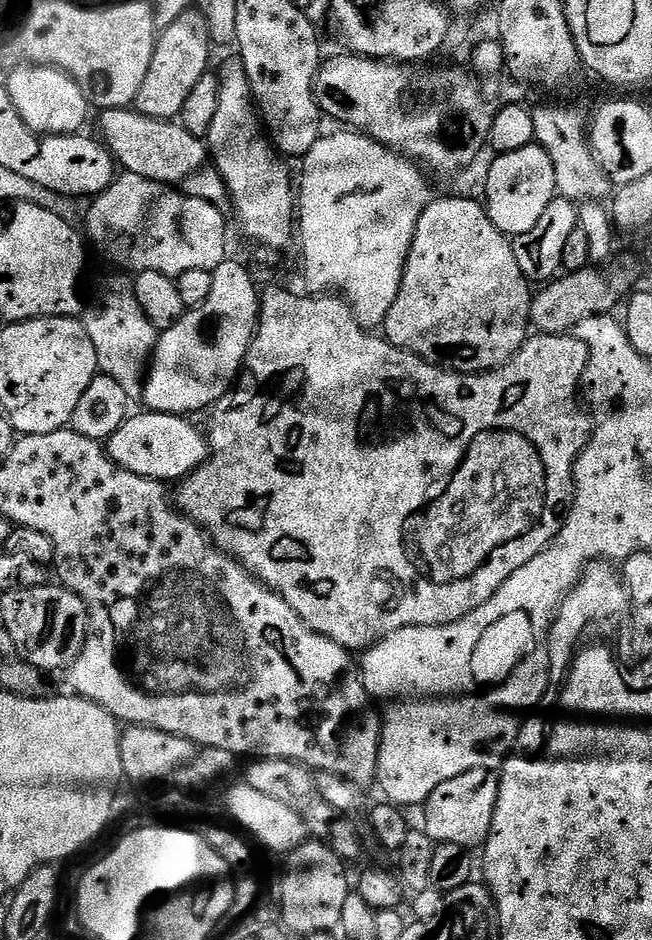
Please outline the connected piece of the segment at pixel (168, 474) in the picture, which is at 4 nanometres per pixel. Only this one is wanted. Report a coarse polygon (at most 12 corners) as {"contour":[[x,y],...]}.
{"contour":[[140,410],[106,442],[119,468],[179,482],[210,455],[191,419]]}

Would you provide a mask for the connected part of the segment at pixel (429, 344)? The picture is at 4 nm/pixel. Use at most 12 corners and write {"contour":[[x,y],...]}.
{"contour":[[481,201],[424,207],[382,335],[501,368],[533,289]]}

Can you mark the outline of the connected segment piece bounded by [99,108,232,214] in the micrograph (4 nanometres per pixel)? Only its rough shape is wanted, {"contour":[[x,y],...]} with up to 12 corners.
{"contour":[[134,108],[99,135],[125,171],[231,211],[201,137]]}

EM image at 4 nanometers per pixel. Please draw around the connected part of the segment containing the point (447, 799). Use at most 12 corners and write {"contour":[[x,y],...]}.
{"contour":[[466,770],[422,805],[435,845],[479,849],[498,806],[499,775]]}

